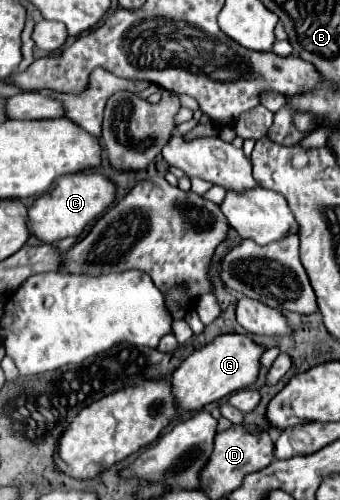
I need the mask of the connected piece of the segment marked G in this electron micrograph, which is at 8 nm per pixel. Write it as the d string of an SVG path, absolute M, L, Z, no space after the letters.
M221 335L203 349L189 355L171 375L171 393L175 405L183 411L197 411L207 403L219 401L229 393L245 389L257 379L259 373L259 357L263 347L255 345L247 335Z

